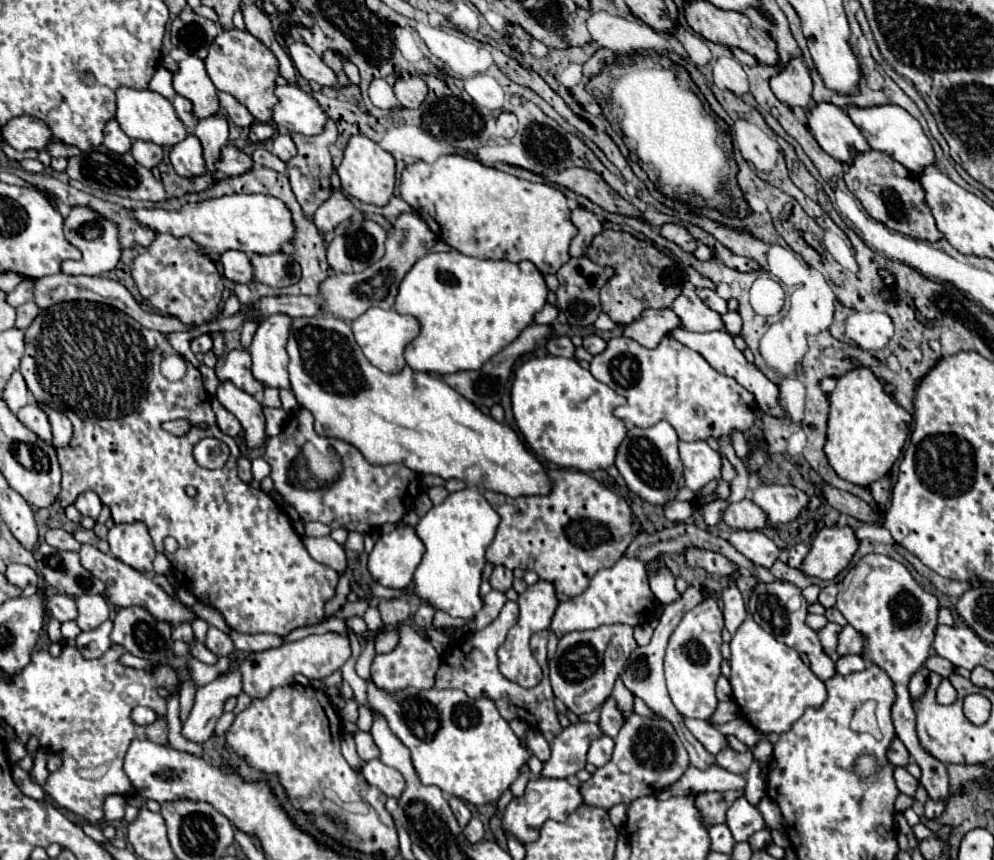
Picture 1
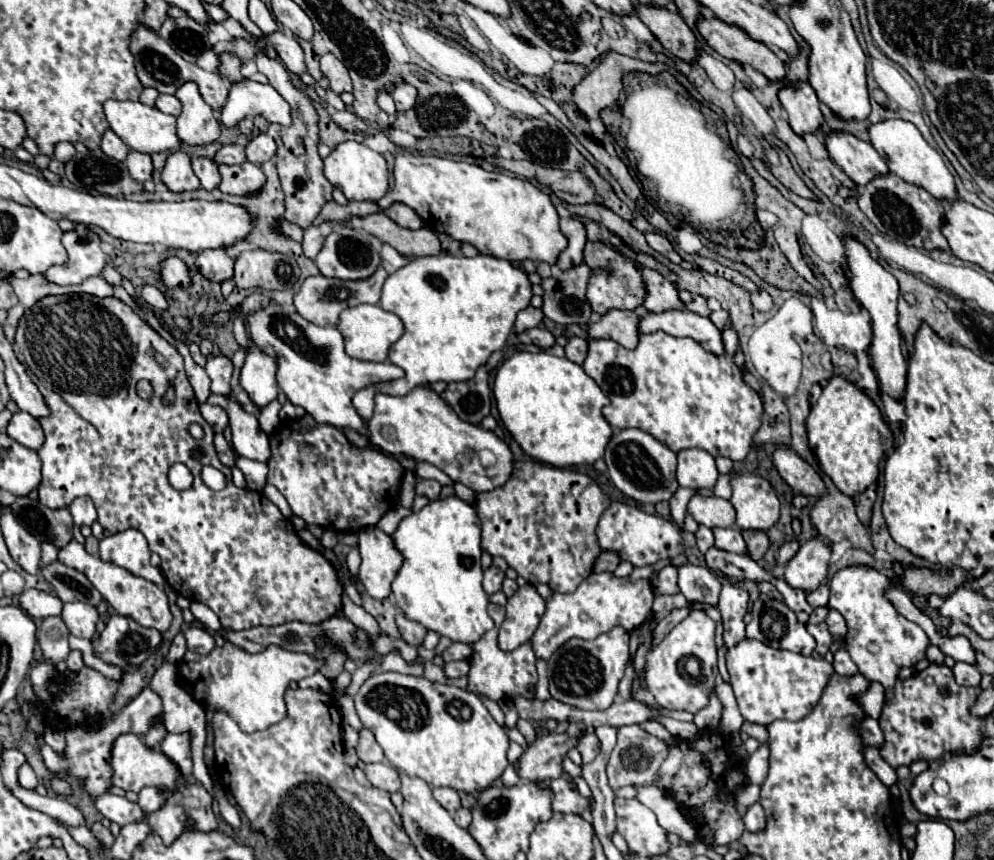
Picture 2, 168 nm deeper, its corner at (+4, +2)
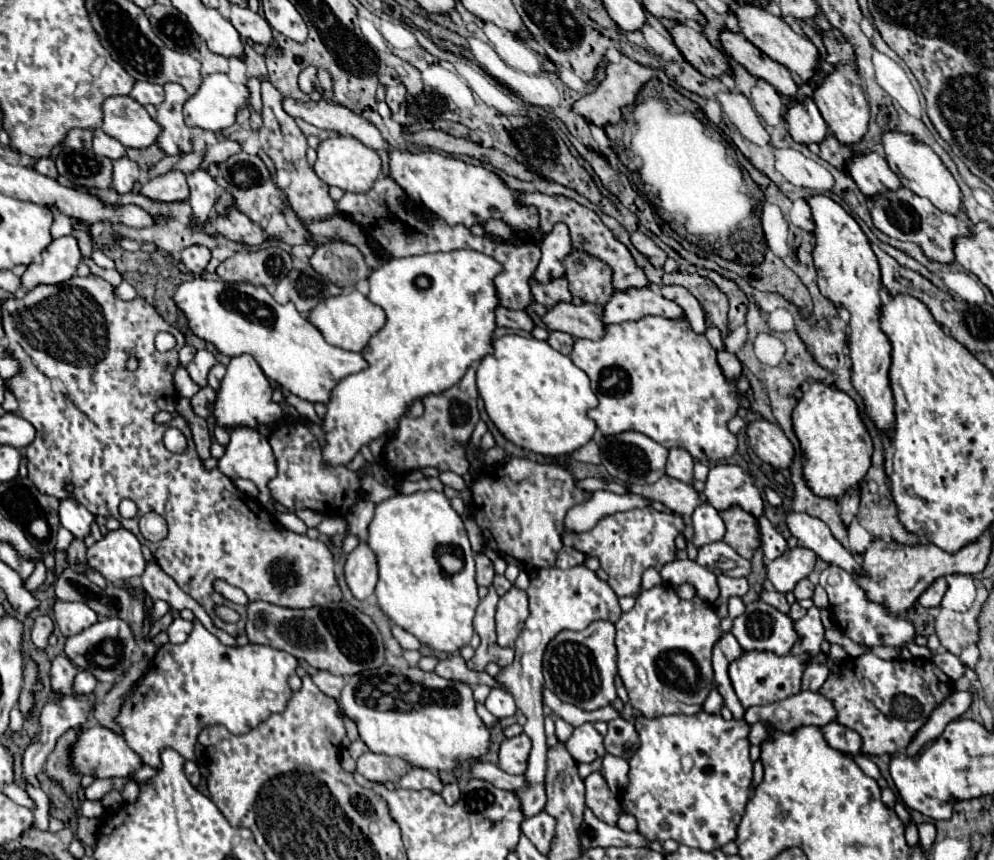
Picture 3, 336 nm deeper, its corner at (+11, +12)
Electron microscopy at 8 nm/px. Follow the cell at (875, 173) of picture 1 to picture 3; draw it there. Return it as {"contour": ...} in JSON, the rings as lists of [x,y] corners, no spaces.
{"contour":[[[901,188],[897,192],[889,190],[887,194],[869,200],[871,202],[871,216],[875,226],[887,234],[889,238],[897,238],[897,240],[907,240],[917,244],[923,254],[933,260],[933,262],[941,262],[941,264],[951,264],[955,260],[955,238],[959,236],[971,236],[973,234],[973,226],[959,222],[953,214],[945,214],[937,208],[933,208],[933,204],[929,204],[929,200],[921,198],[921,196],[913,196],[913,192],[909,192],[907,188]]]}

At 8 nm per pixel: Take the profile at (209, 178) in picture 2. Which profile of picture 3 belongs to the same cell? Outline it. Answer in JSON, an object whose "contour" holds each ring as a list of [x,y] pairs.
{"contour":[[[195,170],[187,176],[187,184],[189,184],[189,204],[191,204],[191,222],[195,226],[201,226],[209,214],[213,212],[213,204],[221,192],[221,188],[217,186],[217,182],[201,170]]]}

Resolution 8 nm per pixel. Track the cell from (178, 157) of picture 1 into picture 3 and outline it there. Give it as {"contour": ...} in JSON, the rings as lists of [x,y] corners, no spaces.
{"contour":[[[167,172],[165,176],[159,176],[157,180],[151,180],[143,184],[141,194],[155,202],[187,202],[189,198],[189,186],[183,172]]]}

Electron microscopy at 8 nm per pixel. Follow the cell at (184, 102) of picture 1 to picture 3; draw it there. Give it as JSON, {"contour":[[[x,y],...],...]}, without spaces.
{"contour":[[[135,82],[129,96],[143,106],[147,106],[147,104],[159,106],[163,100],[163,86],[153,84],[153,82]]]}

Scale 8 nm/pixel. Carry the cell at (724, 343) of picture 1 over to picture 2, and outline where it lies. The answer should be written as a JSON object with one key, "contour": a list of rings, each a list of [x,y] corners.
{"contour":[[[670,310],[664,314],[644,314],[640,320],[640,332],[666,332],[674,338],[692,338],[696,340],[706,352],[714,356],[724,356],[724,344],[722,344],[722,332],[712,324],[710,318],[692,314],[692,312],[678,312]]]}

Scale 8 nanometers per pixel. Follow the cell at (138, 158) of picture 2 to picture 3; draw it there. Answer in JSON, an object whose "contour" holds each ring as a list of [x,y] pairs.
{"contour":[[[121,158],[113,162],[113,174],[111,174],[111,188],[117,194],[131,192],[133,184],[139,180],[139,166],[131,162],[129,158]]]}

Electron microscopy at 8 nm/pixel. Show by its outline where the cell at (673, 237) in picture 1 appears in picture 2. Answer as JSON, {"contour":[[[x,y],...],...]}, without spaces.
{"contour":[[[646,232],[646,240],[648,240],[648,244],[650,244],[656,252],[668,256],[672,262],[676,262],[676,264],[682,262],[680,254],[674,250],[674,246],[670,244],[670,240],[668,240],[664,234],[660,234],[660,232]]]}

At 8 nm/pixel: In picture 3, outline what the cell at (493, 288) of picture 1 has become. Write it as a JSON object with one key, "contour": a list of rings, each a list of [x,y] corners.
{"contour":[[[473,250],[391,258],[371,272],[367,298],[385,310],[387,322],[361,352],[369,368],[339,380],[325,404],[327,412],[321,418],[325,446],[321,452],[327,466],[347,466],[361,446],[395,432],[399,428],[399,418],[415,400],[423,400],[429,394],[441,394],[455,386],[473,362],[493,352],[491,340],[495,330],[495,308],[499,304],[493,288],[493,276],[497,276],[497,272],[501,272],[501,264],[497,264],[491,256]]]}

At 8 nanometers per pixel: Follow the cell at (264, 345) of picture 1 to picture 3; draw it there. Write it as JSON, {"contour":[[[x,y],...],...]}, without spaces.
{"contour":[[[249,354],[231,358],[231,362],[227,364],[227,372],[215,394],[217,396],[213,402],[213,418],[215,418],[215,424],[221,428],[235,430],[235,428],[245,426],[245,428],[257,430],[259,424],[275,428],[277,422],[281,422],[281,418],[283,418],[281,406],[271,400],[273,388],[271,388],[267,376],[261,372],[261,368],[257,368],[257,362]]]}

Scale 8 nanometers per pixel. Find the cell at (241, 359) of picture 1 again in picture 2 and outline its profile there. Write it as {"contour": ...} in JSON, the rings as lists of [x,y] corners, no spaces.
{"contour":[[[212,356],[212,358],[208,358],[208,364],[204,368],[212,380],[212,386],[210,386],[212,394],[228,396],[230,394],[230,378],[234,372],[232,360],[226,356]]]}

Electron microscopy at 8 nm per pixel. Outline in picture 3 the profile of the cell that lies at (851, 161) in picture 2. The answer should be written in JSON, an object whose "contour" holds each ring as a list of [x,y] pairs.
{"contour":[[[865,154],[865,156],[855,158],[849,174],[855,180],[857,188],[867,198],[875,198],[875,196],[885,194],[889,190],[899,190],[901,188],[899,178],[889,168],[885,158],[879,156],[879,154]]]}

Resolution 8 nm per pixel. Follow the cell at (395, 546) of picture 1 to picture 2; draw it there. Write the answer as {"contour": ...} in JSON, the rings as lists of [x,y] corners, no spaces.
{"contour":[[[372,526],[358,536],[358,548],[362,556],[360,580],[366,586],[366,594],[372,598],[388,598],[392,594],[392,578],[396,578],[404,556],[396,550],[394,538],[384,530]]]}

